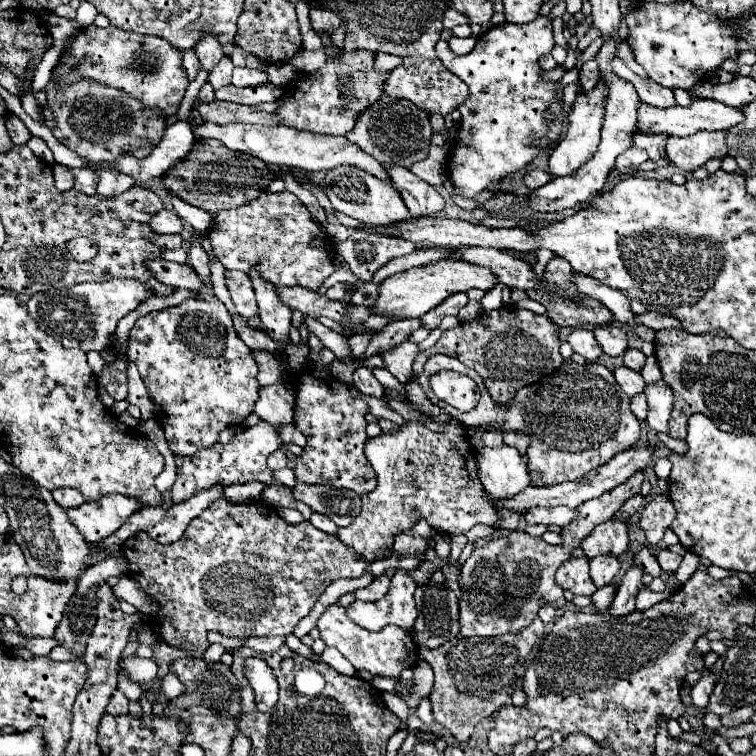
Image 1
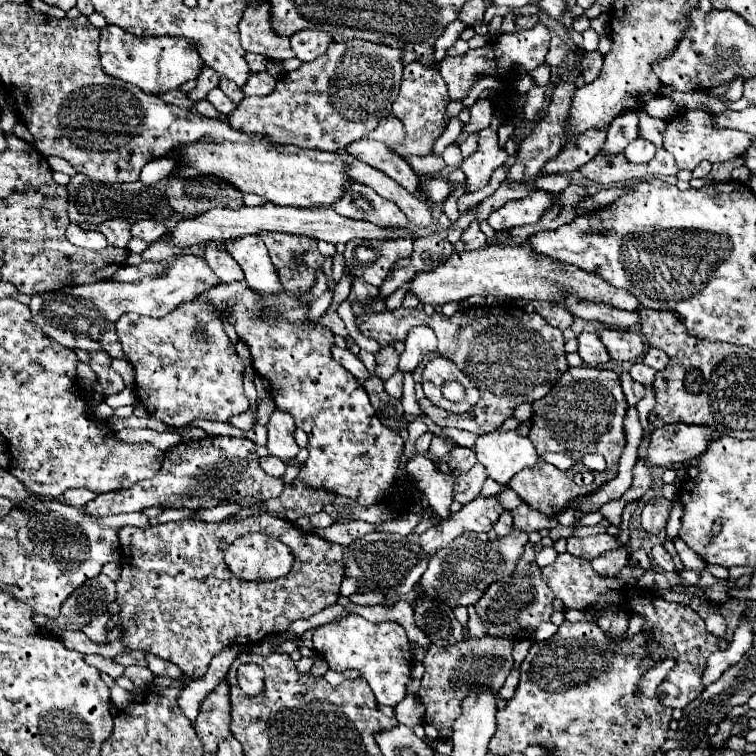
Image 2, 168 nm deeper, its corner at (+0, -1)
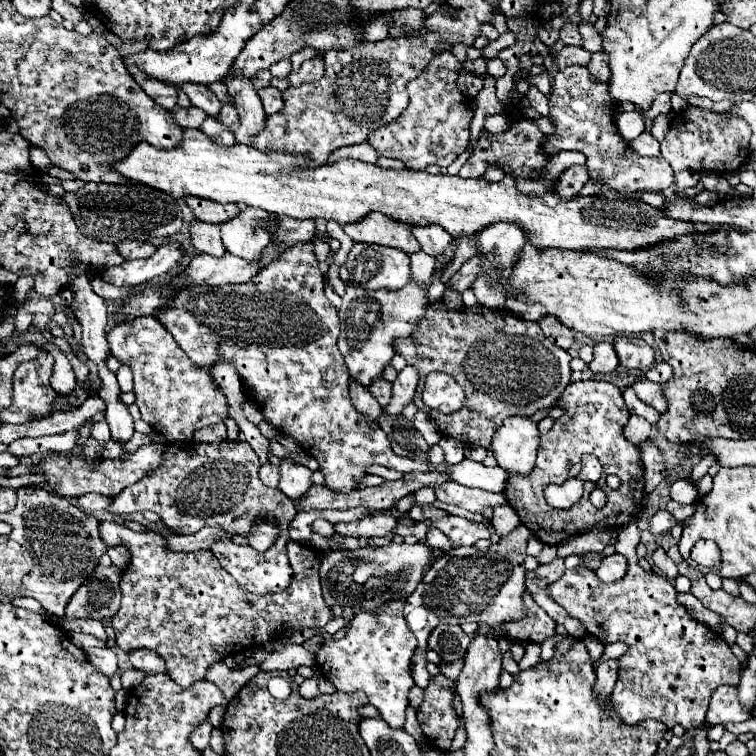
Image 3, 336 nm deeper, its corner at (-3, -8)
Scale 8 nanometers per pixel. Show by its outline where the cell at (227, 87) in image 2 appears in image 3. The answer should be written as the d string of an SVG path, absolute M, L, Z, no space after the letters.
M225 104L221 110L219 110L219 116L217 116L219 122L223 122L227 126L227 130L235 132L239 128L239 116L237 116L237 110L235 106L231 104Z

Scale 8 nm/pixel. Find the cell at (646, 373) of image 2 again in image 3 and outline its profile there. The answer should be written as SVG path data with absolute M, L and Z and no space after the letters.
M643 380L643 382L635 382L633 390L635 390L635 394L637 394L637 398L641 402L645 402L651 408L655 408L659 414L667 412L667 398L661 392L661 384Z

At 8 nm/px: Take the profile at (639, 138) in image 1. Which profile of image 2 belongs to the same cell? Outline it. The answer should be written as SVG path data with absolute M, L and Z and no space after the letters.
M642 109L638 111L638 117L640 117L640 137L654 143L656 149L662 149L664 147L662 135L664 135L664 129L666 129L666 121L662 121L658 117L650 117Z

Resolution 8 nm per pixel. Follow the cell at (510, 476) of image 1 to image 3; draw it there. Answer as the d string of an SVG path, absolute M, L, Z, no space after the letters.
M509 416L493 436L497 464L509 474L529 474L539 450L537 422L529 416Z

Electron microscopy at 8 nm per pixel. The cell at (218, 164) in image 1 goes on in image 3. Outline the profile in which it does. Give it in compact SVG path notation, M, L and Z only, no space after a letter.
M187 196L185 198L189 208L193 210L195 218L201 222L209 222L209 224L221 224L231 220L233 216L239 214L237 204L217 204L211 200L203 200L203 198L195 198L195 196Z

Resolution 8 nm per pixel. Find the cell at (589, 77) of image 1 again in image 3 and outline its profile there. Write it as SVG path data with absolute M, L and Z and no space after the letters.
M595 52L593 58L591 58L591 62L587 64L587 68L589 68L591 76L595 80L599 80L599 82L607 82L609 76L611 76L609 74L611 68L609 68L609 60L607 60L607 54L605 52Z

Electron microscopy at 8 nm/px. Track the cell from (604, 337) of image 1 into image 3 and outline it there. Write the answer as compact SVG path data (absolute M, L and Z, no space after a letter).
M617 336L613 342L619 362L627 368L647 370L655 364L655 350L641 338L635 336Z

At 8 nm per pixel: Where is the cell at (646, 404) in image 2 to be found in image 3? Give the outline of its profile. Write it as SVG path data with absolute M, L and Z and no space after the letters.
M635 522L618 530L615 549L628 561L627 574L621 580L605 584L595 572L579 566L567 570L547 590L603 646L613 642L627 644L627 652L617 660L619 678L611 692L613 710L623 724L635 726L643 720L659 720L669 730L675 724L697 728L705 722L715 688L739 684L741 662L721 634L691 618L687 608L677 602L677 590L667 578L647 572L637 564L637 544L639 530Z

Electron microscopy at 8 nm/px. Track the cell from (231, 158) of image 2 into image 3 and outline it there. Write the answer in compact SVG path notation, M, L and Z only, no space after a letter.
M183 130L183 144L175 148L161 150L149 144L137 144L129 156L125 156L119 164L111 168L123 174L133 184L145 184L155 190L167 192L173 198L183 196L197 196L213 202L233 202L233 204L247 204L253 208L267 210L273 216L291 216L291 218L325 218L335 220L339 224L359 222L363 216L371 212L383 212L391 216L391 220L407 224L407 226L427 226L439 224L447 230L453 238L473 236L483 228L497 224L497 222L513 222L519 224L527 236L527 240L539 248L559 248L559 250L577 250L577 252L591 252L591 250L633 250L633 248L651 248L655 244L675 240L683 234L693 232L719 232L731 230L731 226L717 226L717 224L699 224L699 222L683 222L663 216L661 210L645 204L639 196L629 196L617 190L601 190L599 194L585 196L585 198L561 198L555 192L545 192L543 196L527 196L515 188L514 178L505 176L499 182L487 182L483 178L467 178L451 176L451 174L429 174L425 170L393 170L393 168L379 168L375 164L359 162L359 160L339 160L331 166L307 168L309 158L281 154L281 152L261 152L253 146L235 144L231 148L221 148L211 142L201 130Z

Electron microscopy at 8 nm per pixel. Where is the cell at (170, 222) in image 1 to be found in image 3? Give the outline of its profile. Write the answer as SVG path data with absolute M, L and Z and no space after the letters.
M123 240L117 244L119 254L125 260L139 260L139 258L147 258L155 252L155 246L147 244L147 242L135 242L135 240Z

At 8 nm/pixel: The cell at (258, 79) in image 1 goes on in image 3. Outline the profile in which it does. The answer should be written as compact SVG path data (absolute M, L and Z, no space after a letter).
M267 86L267 88L259 90L259 98L263 102L263 108L265 108L267 116L271 116L271 114L275 114L283 108L283 94L277 88Z

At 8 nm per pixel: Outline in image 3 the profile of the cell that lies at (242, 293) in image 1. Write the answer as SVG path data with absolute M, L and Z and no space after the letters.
M193 220L191 226L189 226L189 236L191 236L193 246L199 252L207 252L207 254L213 254L213 256L223 256L225 248L223 248L223 242L221 242L221 236L219 236L219 226Z

